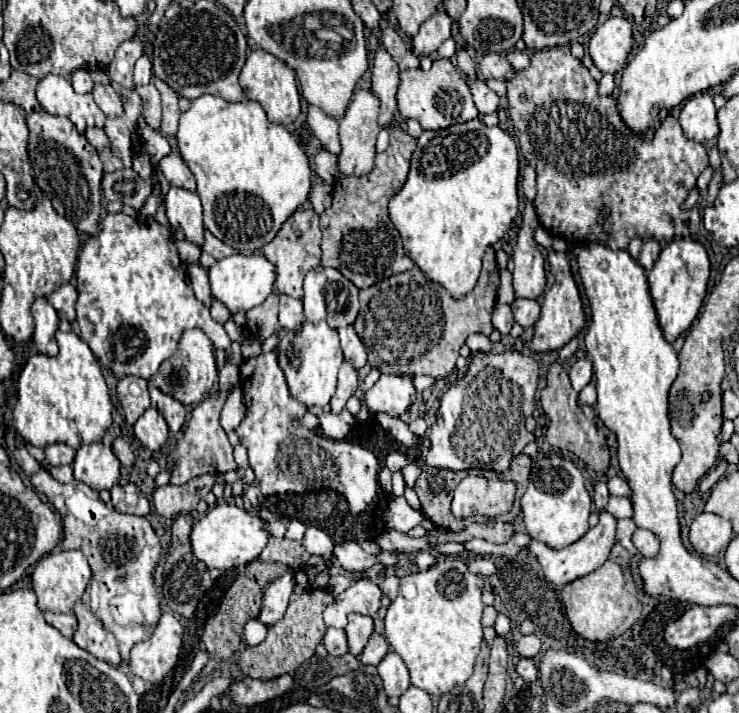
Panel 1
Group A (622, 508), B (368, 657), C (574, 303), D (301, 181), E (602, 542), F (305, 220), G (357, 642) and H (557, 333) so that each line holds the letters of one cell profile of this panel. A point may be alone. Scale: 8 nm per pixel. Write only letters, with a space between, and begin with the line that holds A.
A
B
C H
D
E
F
G

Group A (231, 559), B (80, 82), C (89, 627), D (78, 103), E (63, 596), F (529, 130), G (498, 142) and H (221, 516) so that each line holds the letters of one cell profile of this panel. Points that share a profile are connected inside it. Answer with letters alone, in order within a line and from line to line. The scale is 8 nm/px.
A H
B
C
D
E
F
G

